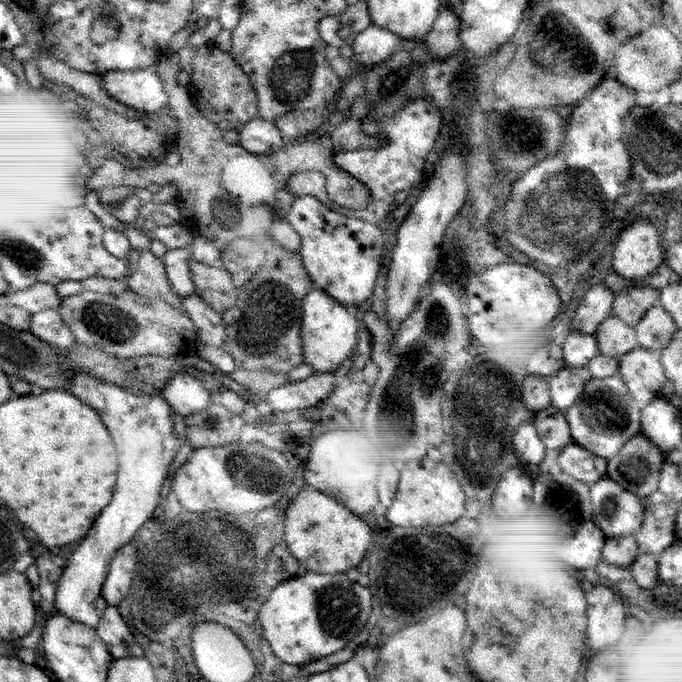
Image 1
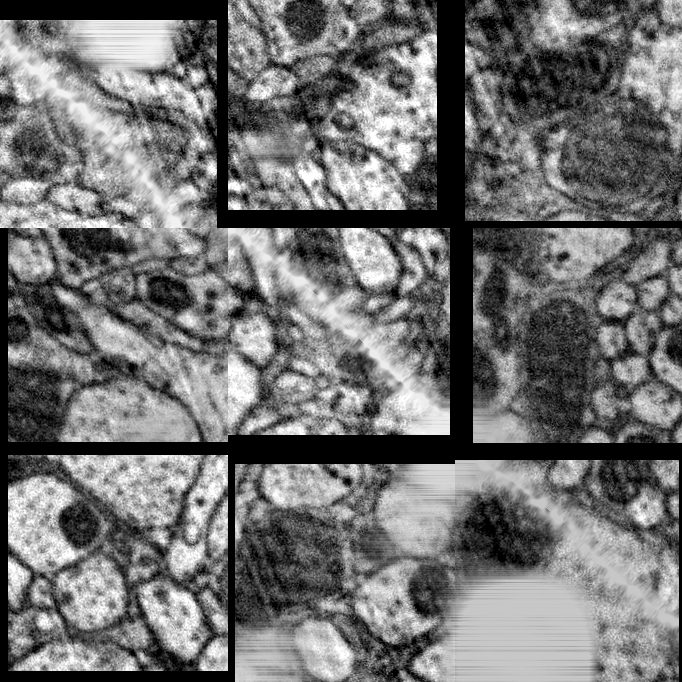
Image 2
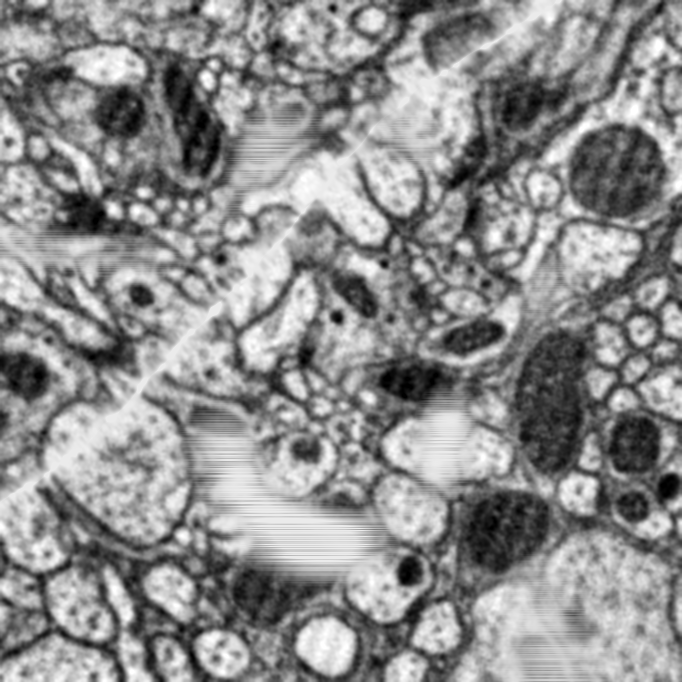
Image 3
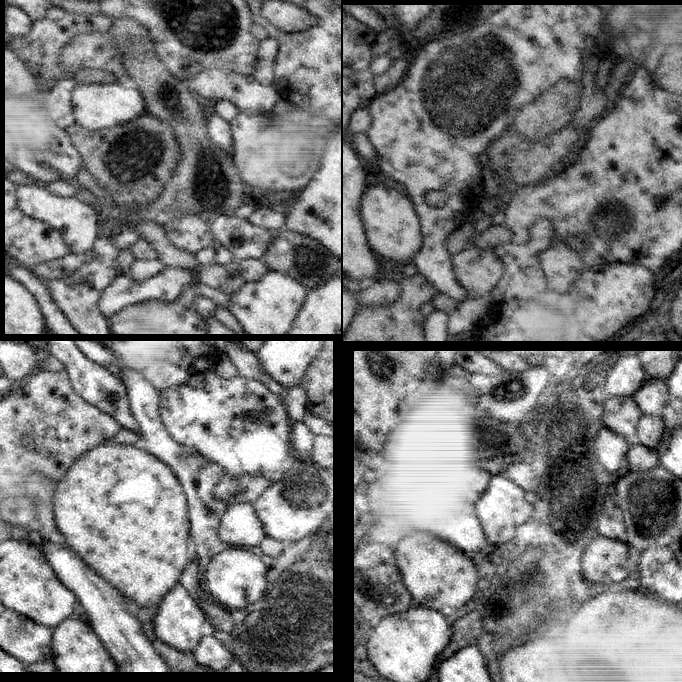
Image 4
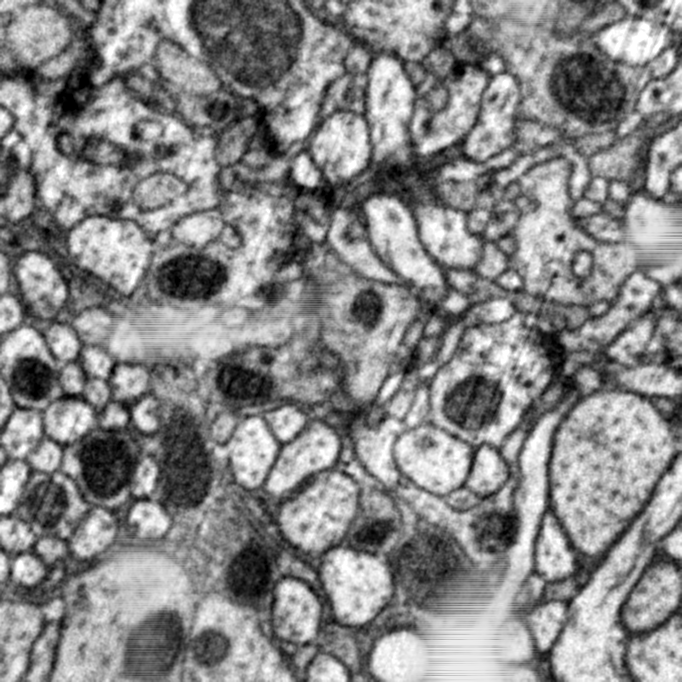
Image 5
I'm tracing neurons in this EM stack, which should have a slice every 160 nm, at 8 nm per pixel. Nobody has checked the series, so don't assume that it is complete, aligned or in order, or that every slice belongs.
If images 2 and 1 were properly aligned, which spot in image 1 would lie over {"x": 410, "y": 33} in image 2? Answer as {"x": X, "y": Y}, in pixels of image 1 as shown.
{"x": 392, "y": 92}

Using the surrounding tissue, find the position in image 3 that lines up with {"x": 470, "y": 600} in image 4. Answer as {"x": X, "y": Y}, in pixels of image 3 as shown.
{"x": 445, "y": 543}

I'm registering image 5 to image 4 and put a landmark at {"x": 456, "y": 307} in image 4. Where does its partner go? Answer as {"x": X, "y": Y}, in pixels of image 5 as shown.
{"x": 273, "y": 254}

